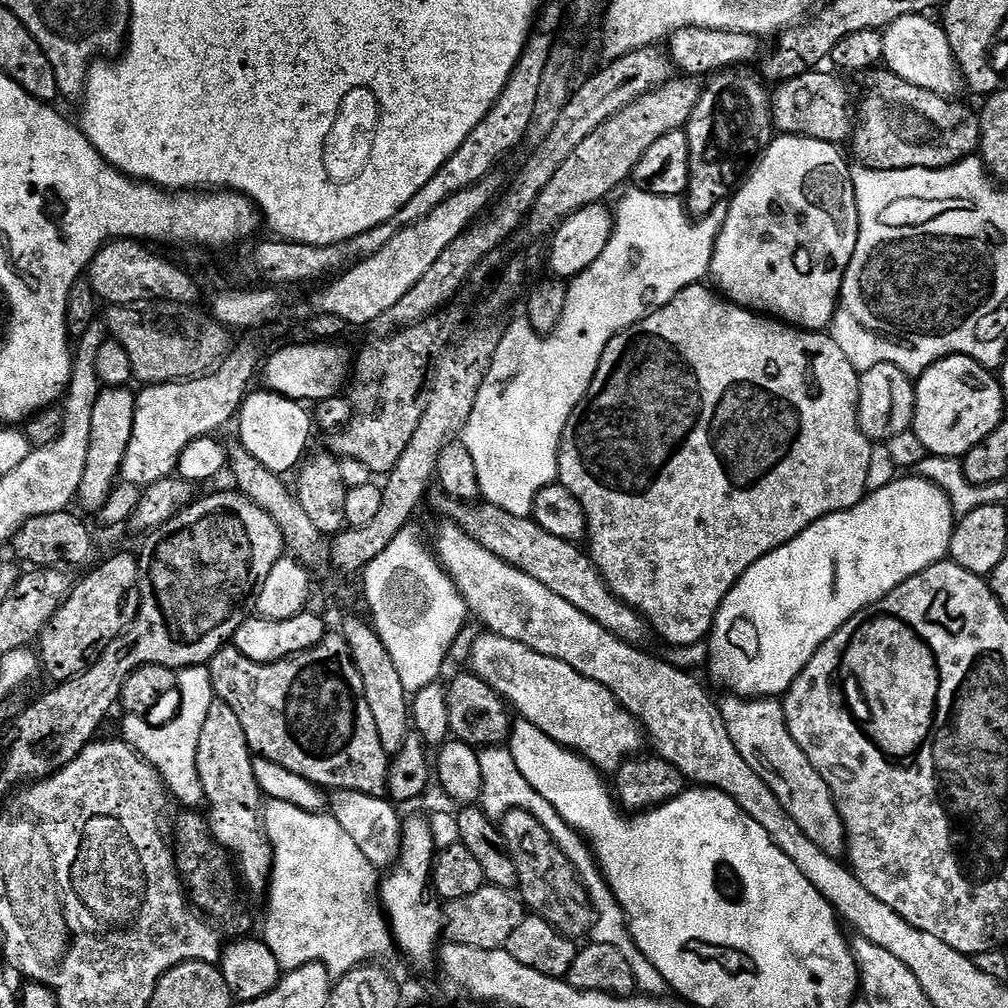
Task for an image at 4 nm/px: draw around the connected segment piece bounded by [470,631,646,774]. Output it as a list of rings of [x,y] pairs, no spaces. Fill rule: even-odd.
[[[485,631],[472,644],[471,671],[482,678],[525,720],[534,722],[562,747],[576,752],[602,774],[614,774],[646,744],[646,733],[606,686],[578,674],[574,666],[538,654],[522,642]]]

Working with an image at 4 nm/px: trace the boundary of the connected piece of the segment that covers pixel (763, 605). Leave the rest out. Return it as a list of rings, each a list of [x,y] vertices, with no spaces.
[[[919,474],[905,476],[908,476],[905,480],[904,477],[898,478],[890,486],[882,486],[882,490],[869,492],[853,508],[835,512],[818,522],[814,522],[805,532],[795,536],[788,544],[783,544],[778,550],[758,558],[758,562],[754,562],[754,566],[750,566],[750,570],[746,570],[746,574],[742,574],[740,581],[733,586],[730,594],[726,594],[722,606],[716,612],[716,620],[712,623],[712,631],[706,640],[706,645],[708,644],[708,672],[712,675],[714,683],[721,684],[725,688],[723,690],[725,693],[745,698],[783,697],[788,687],[798,678],[798,674],[802,674],[802,670],[808,665],[810,658],[814,658],[814,654],[819,648],[843,624],[850,622],[850,618],[854,618],[859,612],[866,611],[872,604],[876,604],[882,598],[890,595],[898,586],[902,586],[910,578],[922,574],[930,566],[941,563],[948,556],[950,538],[952,537],[952,531],[956,529],[958,519],[956,513],[952,511],[950,498],[937,484],[932,484]]]

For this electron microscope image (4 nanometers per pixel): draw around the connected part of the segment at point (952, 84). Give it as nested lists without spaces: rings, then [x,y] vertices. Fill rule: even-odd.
[[[924,14],[904,15],[886,27],[883,31],[883,63],[887,71],[903,78],[906,82],[910,82],[912,86],[922,86],[922,90],[930,90],[939,96],[959,97],[959,92],[963,93],[966,85],[964,83],[964,76],[956,64],[954,50],[950,50],[950,42],[946,38],[943,27],[937,21],[935,24],[934,21],[927,19],[930,18]]]

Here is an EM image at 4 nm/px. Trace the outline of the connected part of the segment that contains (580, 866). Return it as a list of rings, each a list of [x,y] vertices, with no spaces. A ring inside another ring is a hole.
[[[489,746],[483,749],[480,752],[480,761],[482,762],[480,804],[485,814],[493,818],[502,818],[508,812],[521,808],[534,814],[534,818],[538,818],[538,822],[542,822],[542,826],[548,831],[550,838],[554,838],[554,842],[562,850],[562,854],[566,854],[568,861],[576,867],[576,873],[579,874],[581,882],[588,890],[592,908],[596,911],[596,921],[593,922],[590,933],[591,943],[614,946],[614,950],[618,950],[622,954],[622,958],[626,958],[626,962],[630,962],[630,970],[634,970],[634,982],[637,989],[650,996],[663,997],[669,991],[666,978],[662,978],[662,974],[658,974],[658,970],[654,970],[654,966],[646,958],[646,954],[642,954],[642,950],[638,950],[628,929],[628,920],[624,916],[622,906],[617,902],[612,887],[608,885],[608,879],[600,871],[600,866],[596,863],[596,856],[592,853],[588,841],[561,818],[558,810],[554,810],[554,806],[550,806],[550,802],[546,802],[546,798],[542,798],[542,794],[538,794],[538,790],[534,790],[534,786],[530,786],[530,782],[526,782],[526,778],[522,778],[518,766],[514,766],[514,758],[507,747]]]

